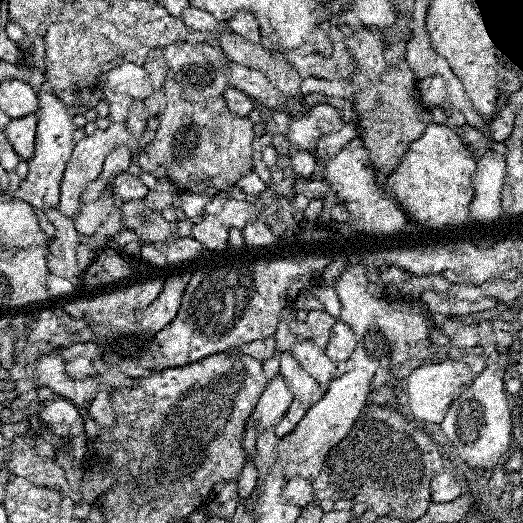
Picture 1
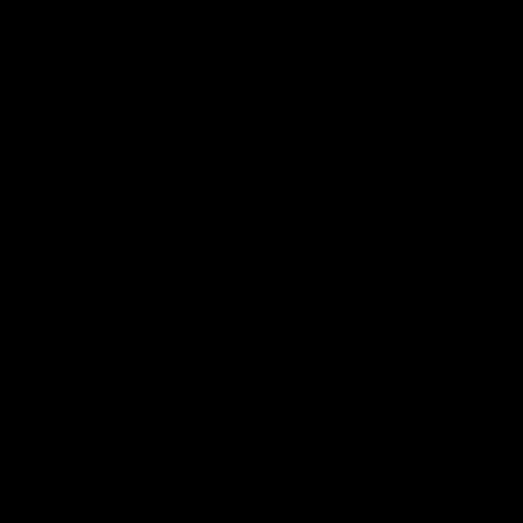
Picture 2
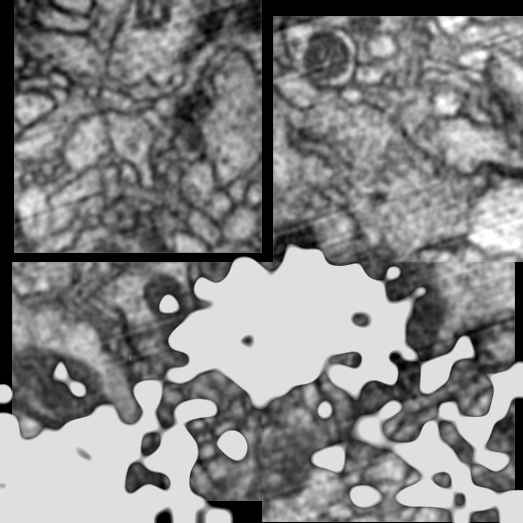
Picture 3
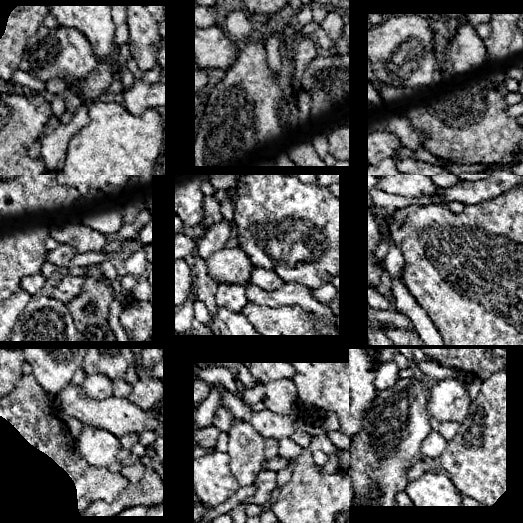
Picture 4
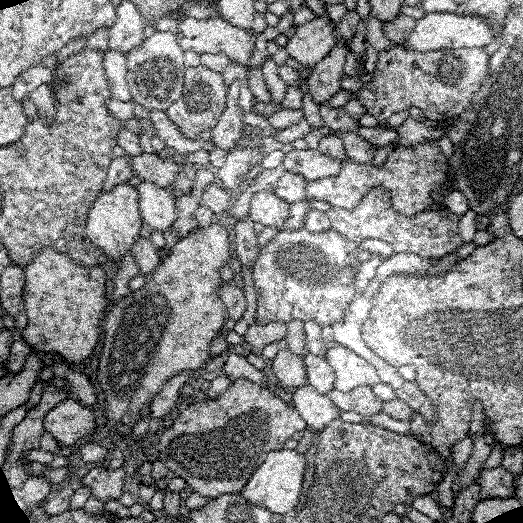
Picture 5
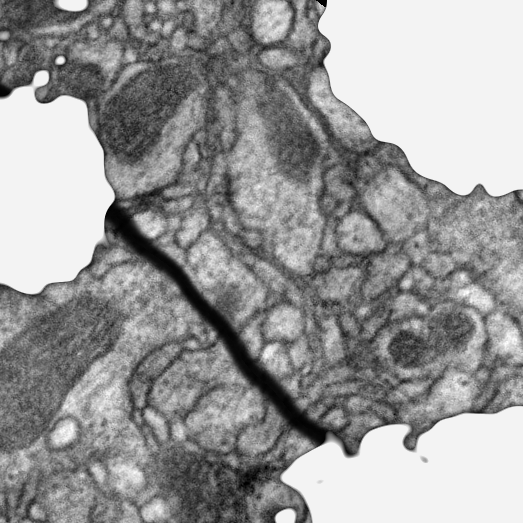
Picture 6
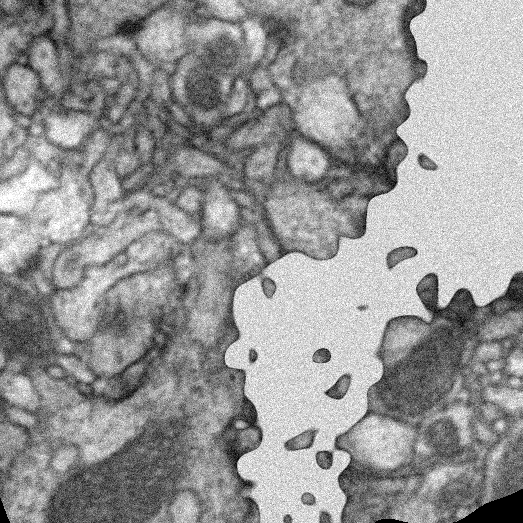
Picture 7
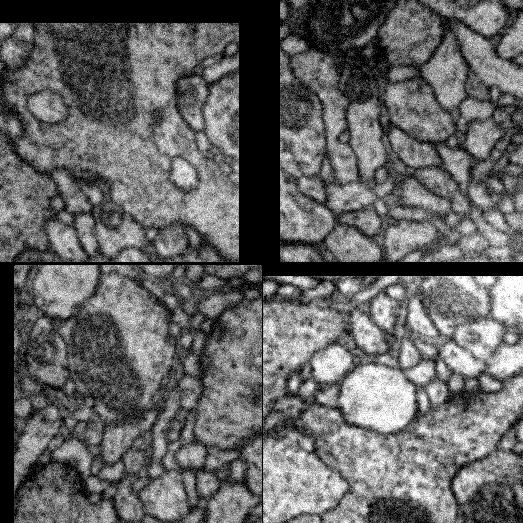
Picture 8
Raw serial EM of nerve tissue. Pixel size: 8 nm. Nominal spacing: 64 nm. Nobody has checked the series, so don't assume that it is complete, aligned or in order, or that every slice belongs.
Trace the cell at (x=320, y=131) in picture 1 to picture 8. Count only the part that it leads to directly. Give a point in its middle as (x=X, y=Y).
(x=384, y=310)

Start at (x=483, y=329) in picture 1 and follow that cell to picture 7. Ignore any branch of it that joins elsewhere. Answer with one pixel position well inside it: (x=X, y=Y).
(x=448, y=430)

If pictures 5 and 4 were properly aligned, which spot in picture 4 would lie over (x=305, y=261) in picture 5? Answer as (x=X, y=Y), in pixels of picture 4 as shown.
(x=280, y=244)

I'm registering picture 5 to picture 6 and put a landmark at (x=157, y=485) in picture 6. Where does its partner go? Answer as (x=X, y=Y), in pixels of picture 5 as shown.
(x=512, y=179)

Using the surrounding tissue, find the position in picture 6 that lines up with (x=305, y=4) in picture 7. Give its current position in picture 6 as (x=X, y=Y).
(x=512, y=243)

